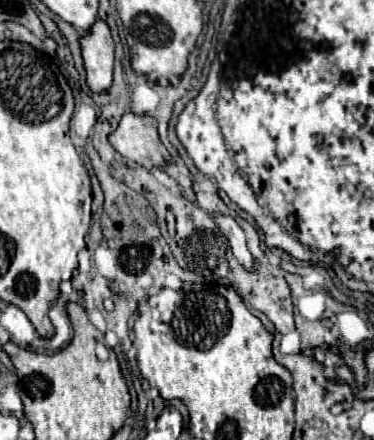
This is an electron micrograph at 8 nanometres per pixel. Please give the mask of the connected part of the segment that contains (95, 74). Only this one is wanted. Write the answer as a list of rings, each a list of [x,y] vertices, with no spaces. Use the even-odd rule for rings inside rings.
[[[97,20],[93,28],[79,40],[87,68],[87,84],[93,92],[107,92],[113,84],[115,44],[105,20]]]

